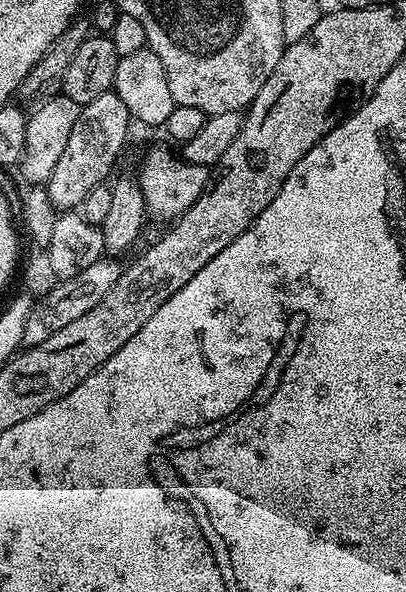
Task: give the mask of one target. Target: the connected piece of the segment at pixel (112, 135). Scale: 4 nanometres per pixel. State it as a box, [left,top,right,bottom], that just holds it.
[47,90,131,212]

